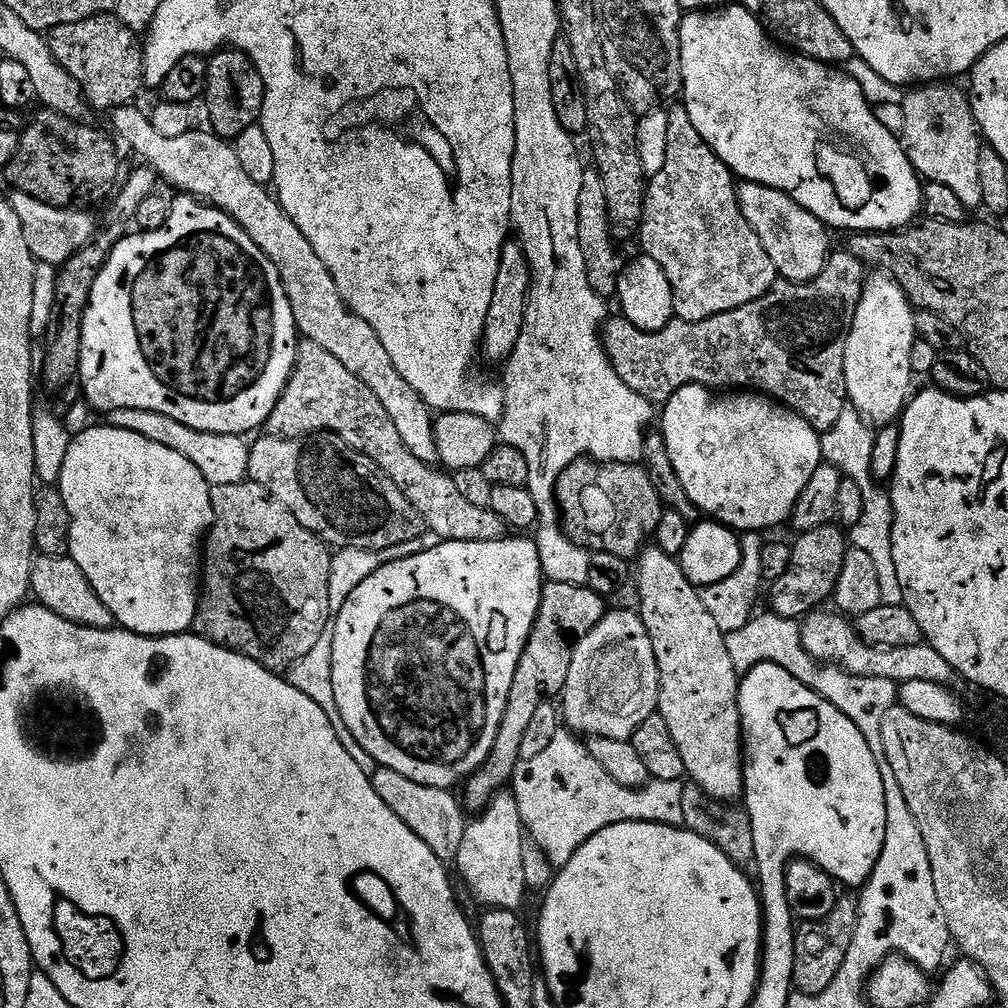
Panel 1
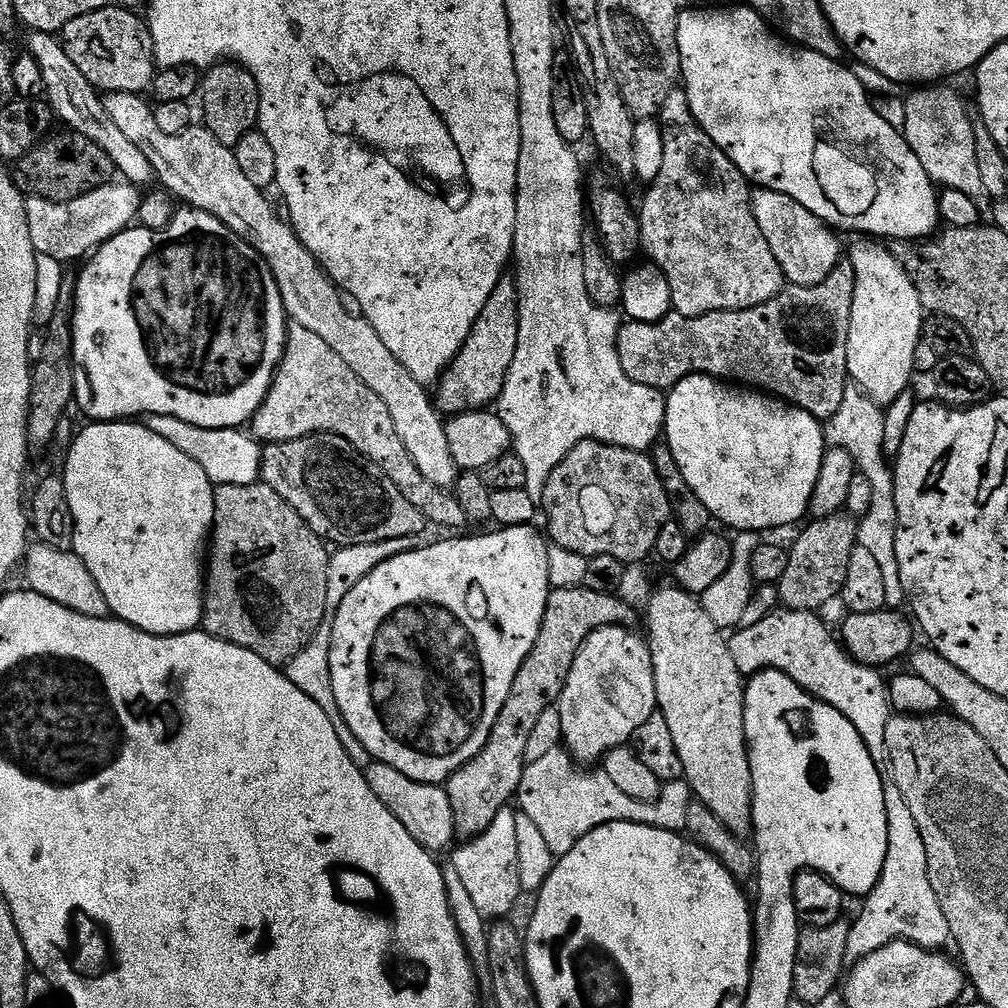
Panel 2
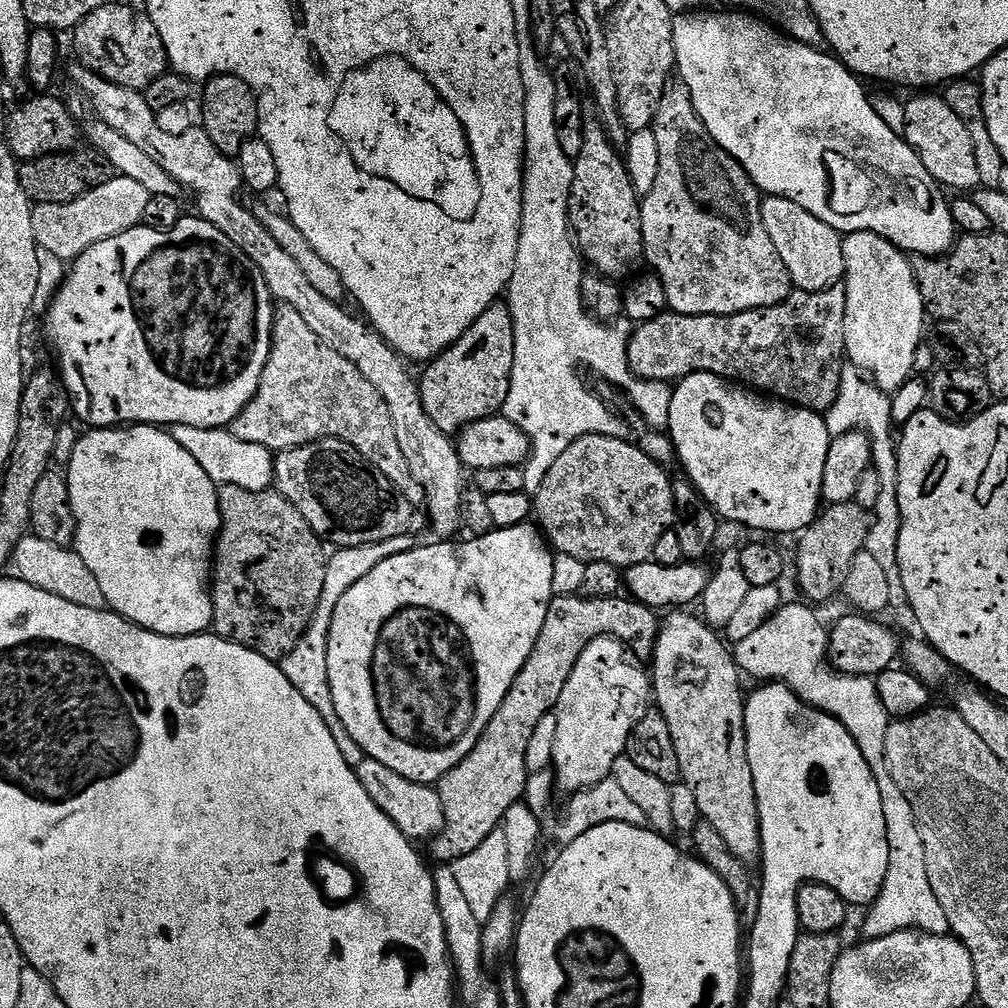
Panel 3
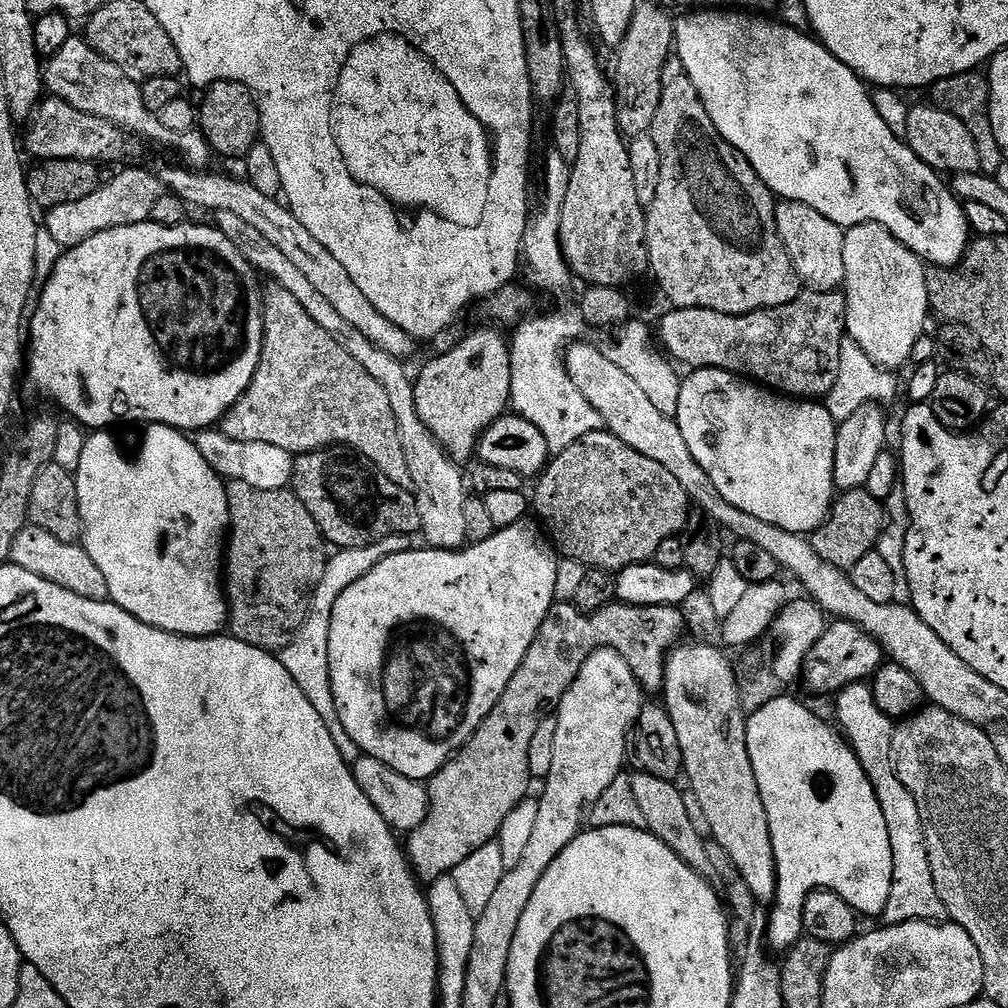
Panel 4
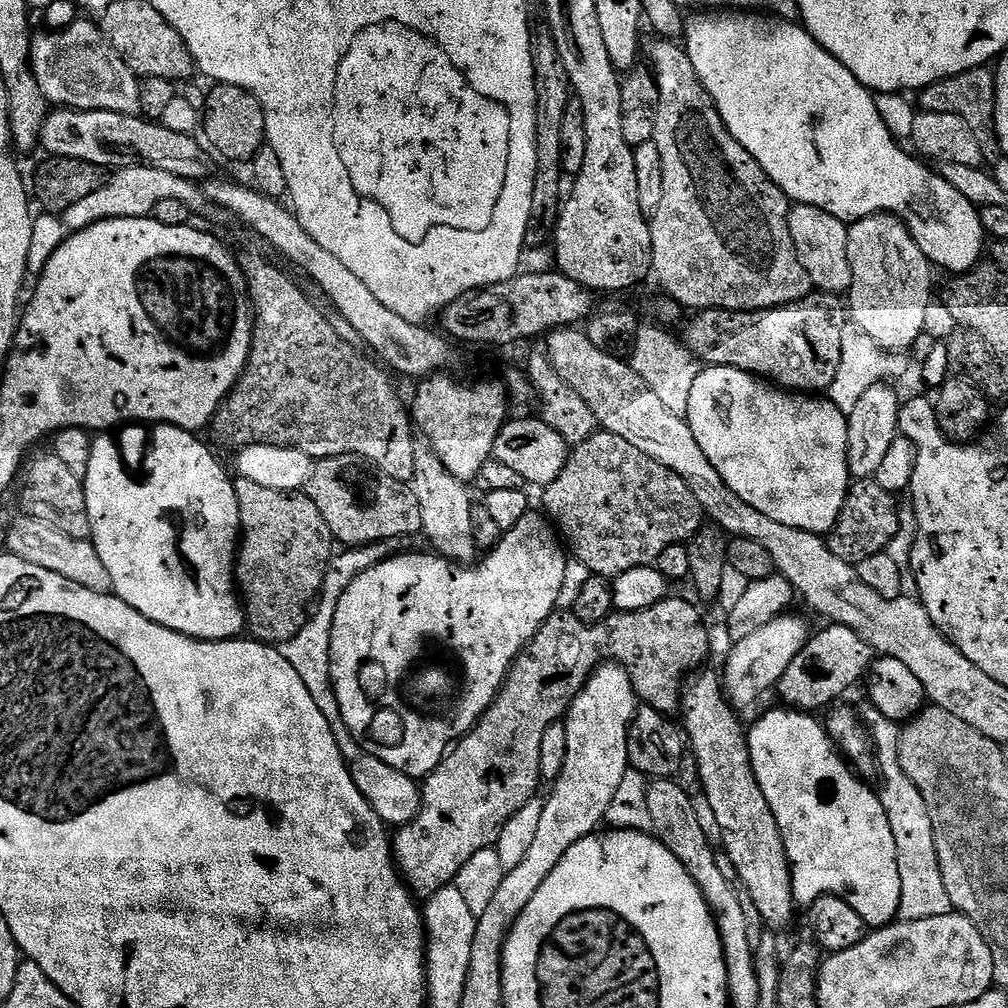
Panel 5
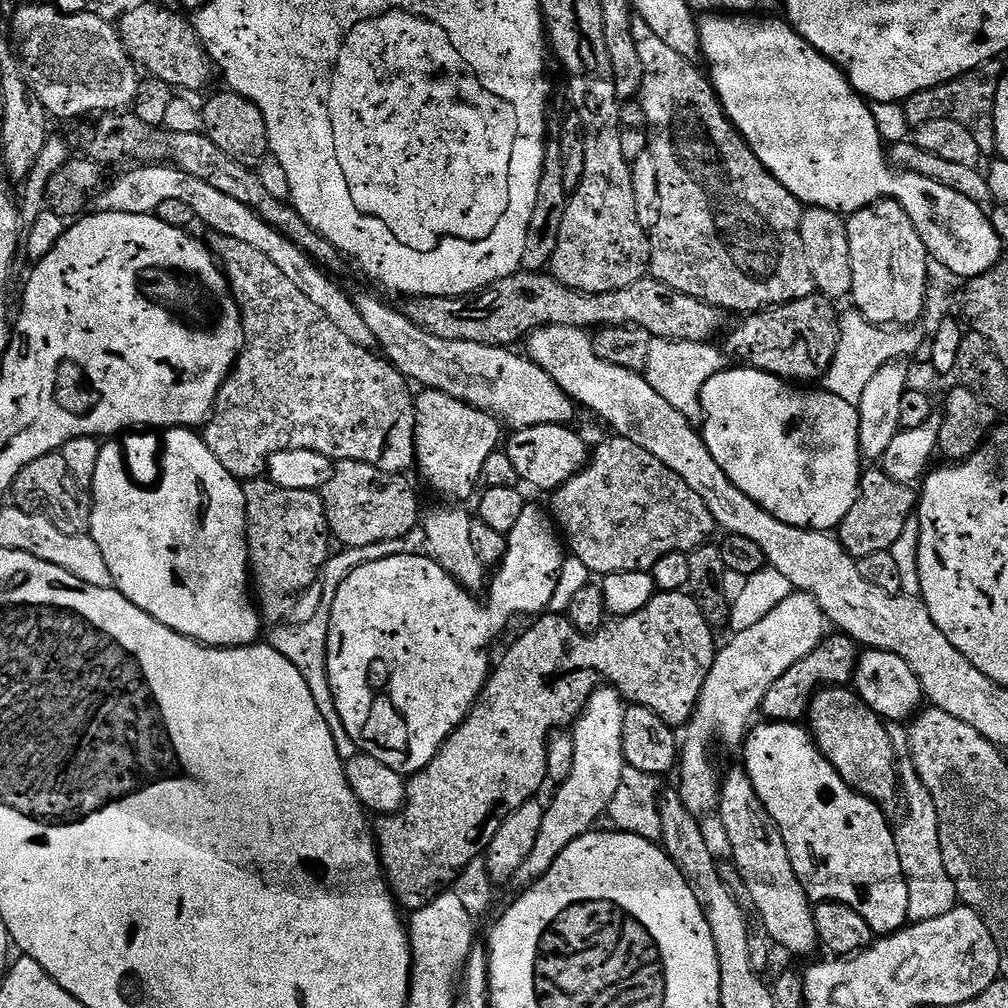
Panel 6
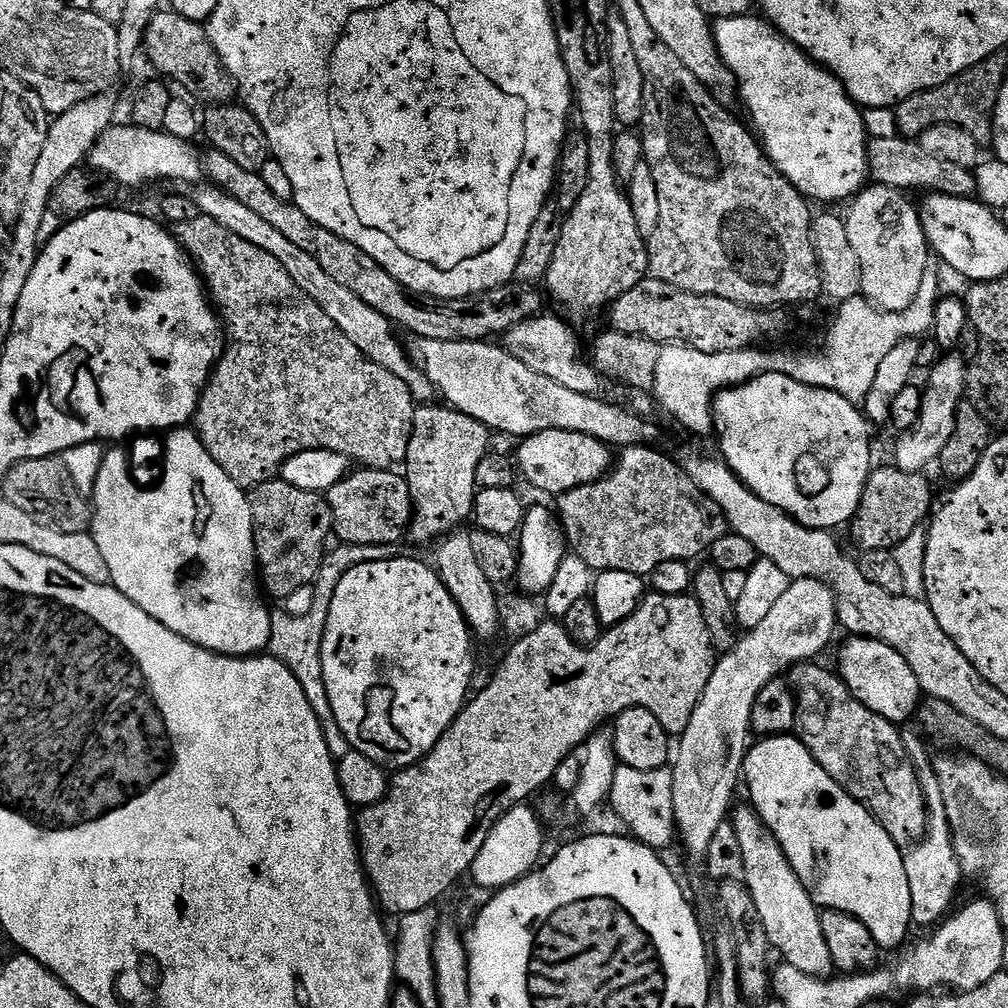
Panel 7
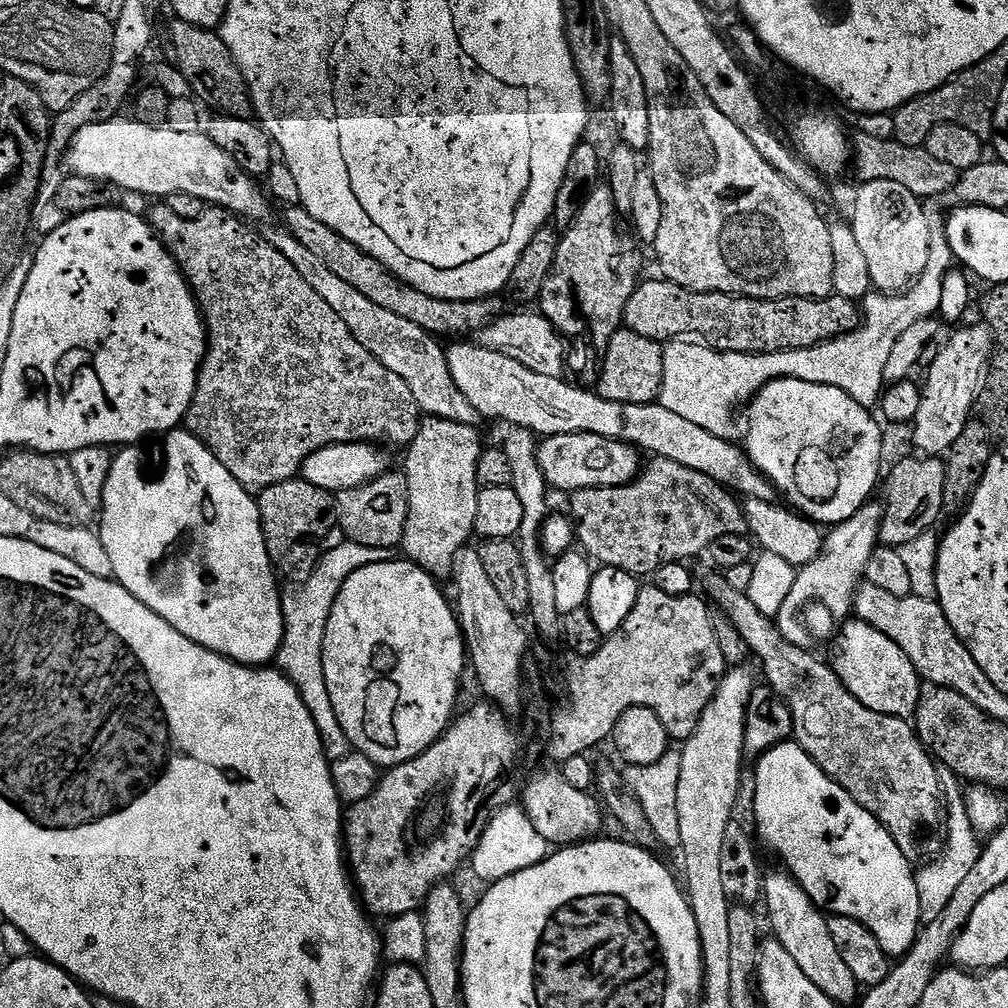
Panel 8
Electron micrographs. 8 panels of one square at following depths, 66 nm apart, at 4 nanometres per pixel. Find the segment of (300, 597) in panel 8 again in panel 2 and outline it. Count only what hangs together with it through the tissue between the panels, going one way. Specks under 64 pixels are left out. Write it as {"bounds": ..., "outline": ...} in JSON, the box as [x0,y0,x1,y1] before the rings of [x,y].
{"bounds":[286,530,434,770],"outline":[[[425,530],[417,536],[394,538],[386,542],[359,544],[345,548],[337,547],[328,557],[326,614],[322,618],[322,626],[318,626],[316,637],[286,665],[288,680],[294,682],[294,686],[298,686],[298,690],[302,690],[302,694],[306,694],[306,698],[310,698],[314,702],[318,702],[318,706],[322,706],[326,718],[330,718],[330,726],[334,726],[334,734],[338,734],[338,742],[342,742],[346,754],[350,754],[350,762],[354,762],[354,766],[358,766],[362,770],[369,768],[374,762],[372,755],[368,753],[366,746],[362,746],[362,742],[358,742],[358,738],[354,738],[354,734],[346,726],[346,722],[342,718],[342,710],[338,710],[338,702],[334,698],[334,682],[330,682],[330,642],[332,641],[334,618],[342,598],[346,598],[346,594],[350,594],[350,590],[354,590],[354,586],[358,586],[358,582],[362,582],[362,578],[366,578],[366,574],[370,574],[370,570],[374,570],[379,564],[398,554],[422,550],[426,546],[430,546],[434,543],[434,536],[431,536],[430,532]]]}

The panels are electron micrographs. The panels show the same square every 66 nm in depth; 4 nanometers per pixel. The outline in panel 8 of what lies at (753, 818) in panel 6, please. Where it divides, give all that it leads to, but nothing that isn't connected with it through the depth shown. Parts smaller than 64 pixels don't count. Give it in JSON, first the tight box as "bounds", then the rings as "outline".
{"bounds":[762,871,858,1005],"outline":[[[787,871],[772,872],[762,880],[762,904],[768,907],[768,920],[772,923],[771,935],[798,962],[798,970],[822,990],[837,1005],[855,1005],[858,1000],[858,985],[846,962],[838,954],[838,946],[830,938],[828,916],[801,890],[800,885],[788,875]]]}

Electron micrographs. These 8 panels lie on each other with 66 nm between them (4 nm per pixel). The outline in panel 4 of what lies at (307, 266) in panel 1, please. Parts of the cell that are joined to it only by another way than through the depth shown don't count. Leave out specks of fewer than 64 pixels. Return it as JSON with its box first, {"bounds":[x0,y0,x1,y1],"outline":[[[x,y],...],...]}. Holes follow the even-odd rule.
{"bounds":[43,38,470,550],"outline":[[[73,38],[52,56],[47,57],[43,65],[44,87],[55,99],[70,102],[74,110],[82,110],[86,114],[94,114],[98,118],[106,118],[119,128],[124,128],[145,142],[153,140],[162,147],[177,148],[185,165],[192,170],[204,170],[214,160],[214,153],[203,132],[193,130],[182,134],[173,134],[162,126],[157,113],[146,110],[146,102],[142,102],[140,84],[126,78],[114,62],[110,62],[102,54],[98,54],[88,45],[87,39]],[[229,212],[215,213],[214,224],[222,234],[226,234],[226,238],[230,238],[230,242],[234,242],[234,246],[238,246],[242,258],[246,258],[246,262],[250,262],[257,273],[265,277],[268,275],[267,279],[271,283],[281,284],[290,294],[294,294],[294,298],[302,302],[302,310],[306,310],[306,314],[310,314],[310,318],[314,318],[314,322],[318,322],[322,330],[332,335],[344,347],[346,354],[350,354],[350,358],[354,358],[354,362],[358,362],[358,366],[362,366],[362,370],[366,370],[366,374],[370,374],[370,378],[374,378],[374,382],[382,386],[382,390],[386,390],[386,398],[390,398],[390,410],[394,410],[394,418],[398,422],[398,438],[402,438],[402,450],[406,466],[410,470],[418,506],[420,532],[425,545],[449,550],[465,547],[469,543],[465,507],[470,495],[466,487],[466,476],[465,473],[464,476],[460,473],[461,465],[447,456],[444,448],[434,438],[434,434],[426,430],[422,418],[418,418],[418,406],[414,406],[414,380],[410,372],[408,376],[407,370],[404,369],[405,361],[396,360],[390,354],[386,354],[386,350],[378,350],[378,346],[374,346],[370,338],[358,334],[358,330],[354,330],[350,322],[343,320],[338,310],[334,310],[334,306],[330,306],[330,302],[326,302],[326,298],[322,298],[322,294],[318,294],[318,290],[310,286],[309,280],[294,267],[294,262],[290,262],[290,258],[286,258],[286,254],[282,254],[282,250],[272,245],[263,234],[258,234],[254,226],[249,226],[247,222],[242,222],[242,218]]]}

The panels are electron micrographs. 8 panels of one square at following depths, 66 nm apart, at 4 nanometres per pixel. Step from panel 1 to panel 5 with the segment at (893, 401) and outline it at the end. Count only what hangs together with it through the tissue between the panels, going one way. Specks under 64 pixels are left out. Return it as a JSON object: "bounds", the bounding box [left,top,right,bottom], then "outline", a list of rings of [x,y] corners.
{"bounds":[846,212,933,354],"outline":[[[880,212],[877,216],[867,216],[855,221],[848,230],[848,253],[852,286],[846,293],[846,304],[850,309],[850,320],[859,331],[865,332],[885,353],[900,354],[911,349],[915,340],[926,330],[928,303],[932,300],[933,265],[918,250],[908,227],[896,216]]]}

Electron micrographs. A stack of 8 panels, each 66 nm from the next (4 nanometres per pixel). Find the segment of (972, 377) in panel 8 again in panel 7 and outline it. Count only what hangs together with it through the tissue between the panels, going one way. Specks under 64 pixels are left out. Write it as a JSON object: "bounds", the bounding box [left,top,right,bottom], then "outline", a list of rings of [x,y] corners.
{"bounds":[893,352,967,473],"outline":[[[952,352],[941,357],[927,376],[928,384],[924,386],[922,410],[918,422],[913,428],[905,429],[905,432],[894,452],[893,463],[895,467],[904,470],[906,473],[923,473],[931,463],[939,459],[939,456],[946,448],[950,437],[954,434],[954,425],[957,421],[957,410],[966,396],[966,370],[967,361],[958,353]]]}

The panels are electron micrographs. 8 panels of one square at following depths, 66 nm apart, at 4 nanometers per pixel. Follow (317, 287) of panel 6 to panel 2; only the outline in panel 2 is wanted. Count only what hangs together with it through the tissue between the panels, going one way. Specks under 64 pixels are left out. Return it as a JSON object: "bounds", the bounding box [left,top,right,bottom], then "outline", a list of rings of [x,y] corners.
{"bounds":[24,182,141,262],"outline":[[[127,182],[104,184],[98,190],[65,204],[50,202],[37,196],[27,197],[24,205],[26,226],[30,226],[30,242],[34,242],[37,256],[54,258],[61,262],[83,261],[100,245],[117,236],[136,220],[141,199],[141,189]]]}

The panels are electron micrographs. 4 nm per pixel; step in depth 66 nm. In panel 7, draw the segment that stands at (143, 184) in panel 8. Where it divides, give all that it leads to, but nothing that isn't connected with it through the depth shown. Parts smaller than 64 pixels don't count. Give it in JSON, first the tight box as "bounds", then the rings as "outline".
{"bounds":[90,126,205,186],"outline":[[[113,126],[101,134],[90,153],[91,167],[97,172],[113,176],[120,186],[152,184],[155,180],[177,180],[180,184],[196,186],[205,179],[201,153],[196,153],[189,141],[174,138],[163,130],[155,132],[135,126],[127,127]]]}

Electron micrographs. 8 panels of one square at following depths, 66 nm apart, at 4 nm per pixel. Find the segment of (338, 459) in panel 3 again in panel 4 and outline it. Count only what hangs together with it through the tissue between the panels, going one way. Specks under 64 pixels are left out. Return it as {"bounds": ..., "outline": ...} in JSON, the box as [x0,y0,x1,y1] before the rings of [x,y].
{"bounds":[291,450,420,549],"outline":[[[344,450],[305,452],[294,460],[291,491],[310,510],[325,541],[337,549],[370,546],[391,536],[420,532],[415,495],[386,478],[367,460]]]}

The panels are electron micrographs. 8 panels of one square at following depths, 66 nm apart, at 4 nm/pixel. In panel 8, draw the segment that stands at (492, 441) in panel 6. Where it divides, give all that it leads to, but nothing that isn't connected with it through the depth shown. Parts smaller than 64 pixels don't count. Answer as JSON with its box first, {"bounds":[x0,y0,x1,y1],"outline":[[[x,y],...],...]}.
{"bounds":[402,416,482,578],"outline":[[[437,416],[427,417],[420,425],[420,433],[407,445],[408,457],[402,471],[408,483],[408,517],[402,541],[403,555],[425,572],[437,578],[451,577],[456,554],[469,543],[468,535],[475,533],[474,514],[478,514],[478,485],[476,467],[482,451],[479,427],[462,422],[450,422]]]}

